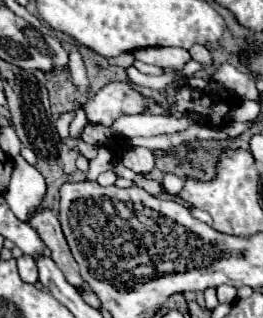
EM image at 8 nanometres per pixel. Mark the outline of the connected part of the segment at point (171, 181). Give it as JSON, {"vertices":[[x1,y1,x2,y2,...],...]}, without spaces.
{"vertices":[[165,174,163,186,165,186,165,192,171,194,173,198,177,198,181,194,181,190,183,190,183,182,177,176,173,176,173,174]]}

